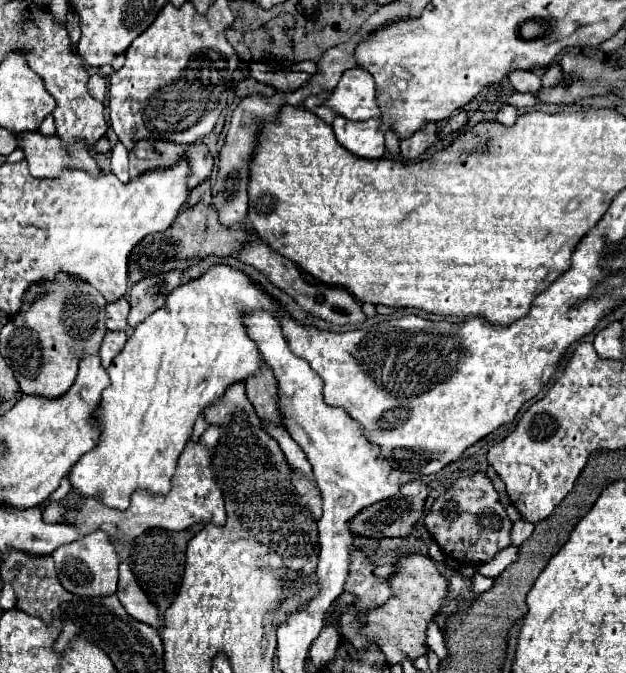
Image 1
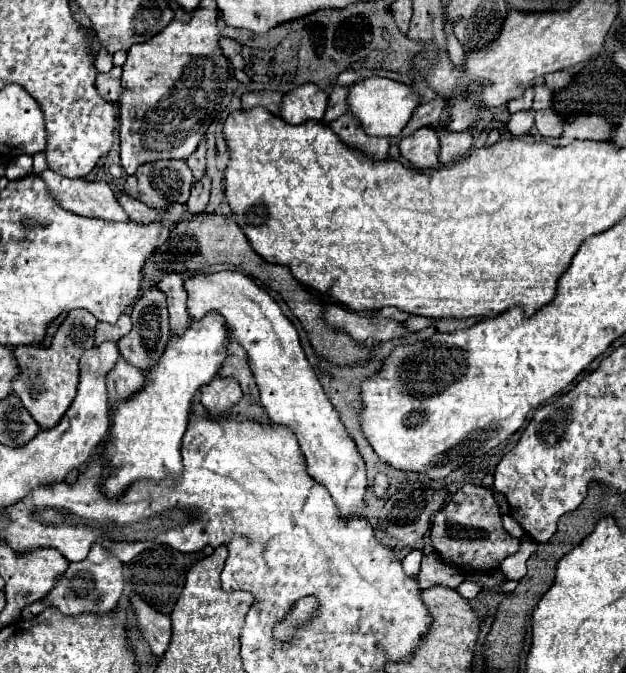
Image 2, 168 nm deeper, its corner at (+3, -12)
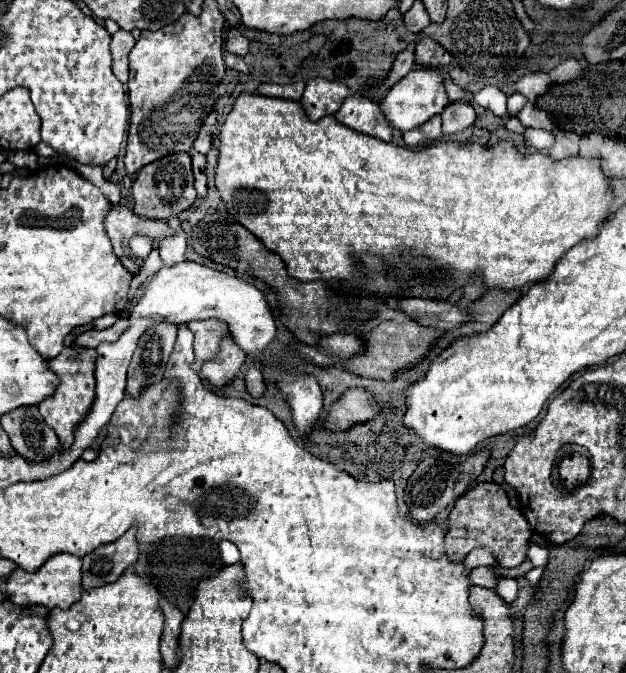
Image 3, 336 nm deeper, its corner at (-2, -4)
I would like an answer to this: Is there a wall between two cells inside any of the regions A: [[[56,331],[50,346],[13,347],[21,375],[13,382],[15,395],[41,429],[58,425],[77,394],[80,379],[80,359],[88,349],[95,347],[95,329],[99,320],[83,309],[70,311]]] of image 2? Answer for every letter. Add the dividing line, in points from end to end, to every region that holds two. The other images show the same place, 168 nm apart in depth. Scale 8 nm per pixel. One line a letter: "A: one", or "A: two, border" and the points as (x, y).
A: one

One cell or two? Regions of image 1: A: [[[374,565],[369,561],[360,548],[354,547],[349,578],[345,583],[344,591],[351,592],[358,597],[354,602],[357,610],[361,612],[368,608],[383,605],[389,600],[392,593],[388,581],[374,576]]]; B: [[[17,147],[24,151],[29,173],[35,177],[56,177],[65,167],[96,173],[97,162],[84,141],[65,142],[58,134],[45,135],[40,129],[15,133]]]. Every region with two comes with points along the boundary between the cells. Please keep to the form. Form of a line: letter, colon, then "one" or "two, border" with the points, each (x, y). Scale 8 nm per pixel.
A: one
B: one

